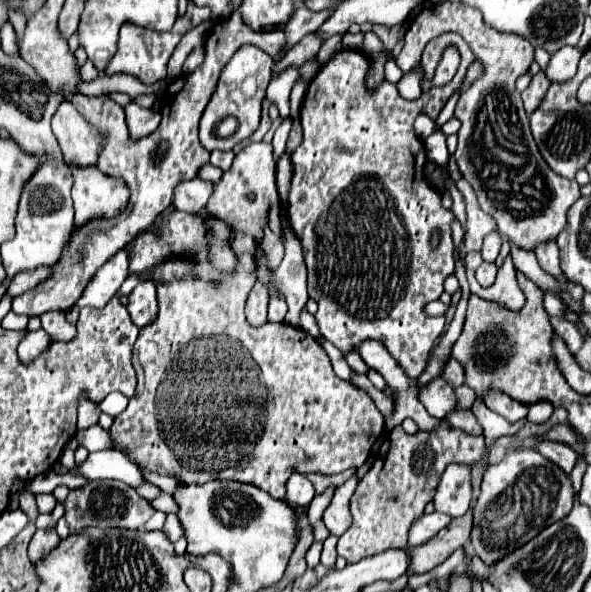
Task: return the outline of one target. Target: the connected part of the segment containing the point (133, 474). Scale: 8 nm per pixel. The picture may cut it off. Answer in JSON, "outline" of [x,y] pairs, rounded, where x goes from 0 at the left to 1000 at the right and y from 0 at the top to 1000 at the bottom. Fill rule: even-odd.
{"outline":[[[168,760],[168,764],[154,764],[147,770],[144,780],[127,784],[124,794],[117,794],[113,787],[107,787],[100,777],[90,784],[90,794],[96,801],[134,801],[147,811],[161,811],[161,807],[198,807],[208,814],[218,814],[222,821],[239,821],[245,818],[242,797],[218,780],[205,764],[195,760]]]}

